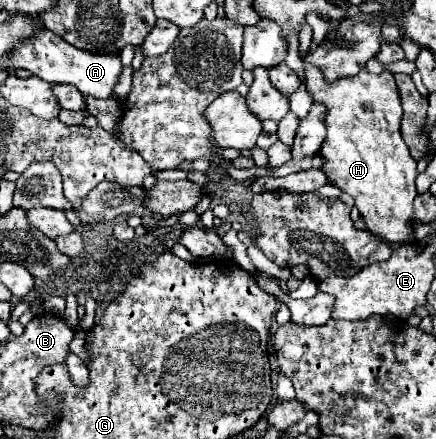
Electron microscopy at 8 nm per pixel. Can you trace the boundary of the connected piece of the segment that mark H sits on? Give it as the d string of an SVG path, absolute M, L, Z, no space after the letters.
M305 62L303 68L307 94L313 104L323 104L327 108L323 116L327 138L319 150L323 160L321 170L327 176L327 184L337 186L355 200L355 208L365 220L367 230L379 238L391 244L415 240L411 214L413 198L417 196L417 162L411 160L407 144L403 144L399 134L403 108L393 74L389 70L371 74L363 64L355 76L327 82L321 68Z

